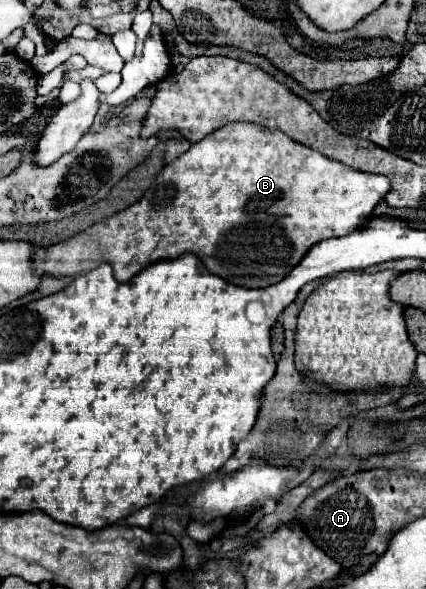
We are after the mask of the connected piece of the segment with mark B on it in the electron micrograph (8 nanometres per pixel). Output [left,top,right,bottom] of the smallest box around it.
[33,123,391,289]

